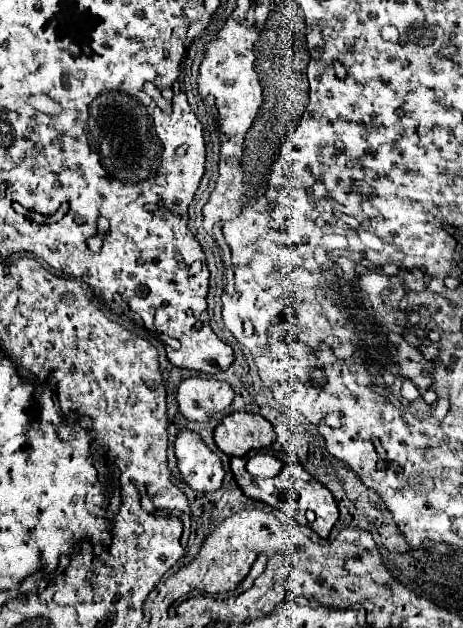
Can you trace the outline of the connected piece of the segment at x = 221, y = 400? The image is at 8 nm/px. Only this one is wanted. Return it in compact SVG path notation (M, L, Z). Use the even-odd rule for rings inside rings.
M190 377L178 387L178 407L188 421L208 421L214 413L226 409L234 391L226 381L208 377Z

